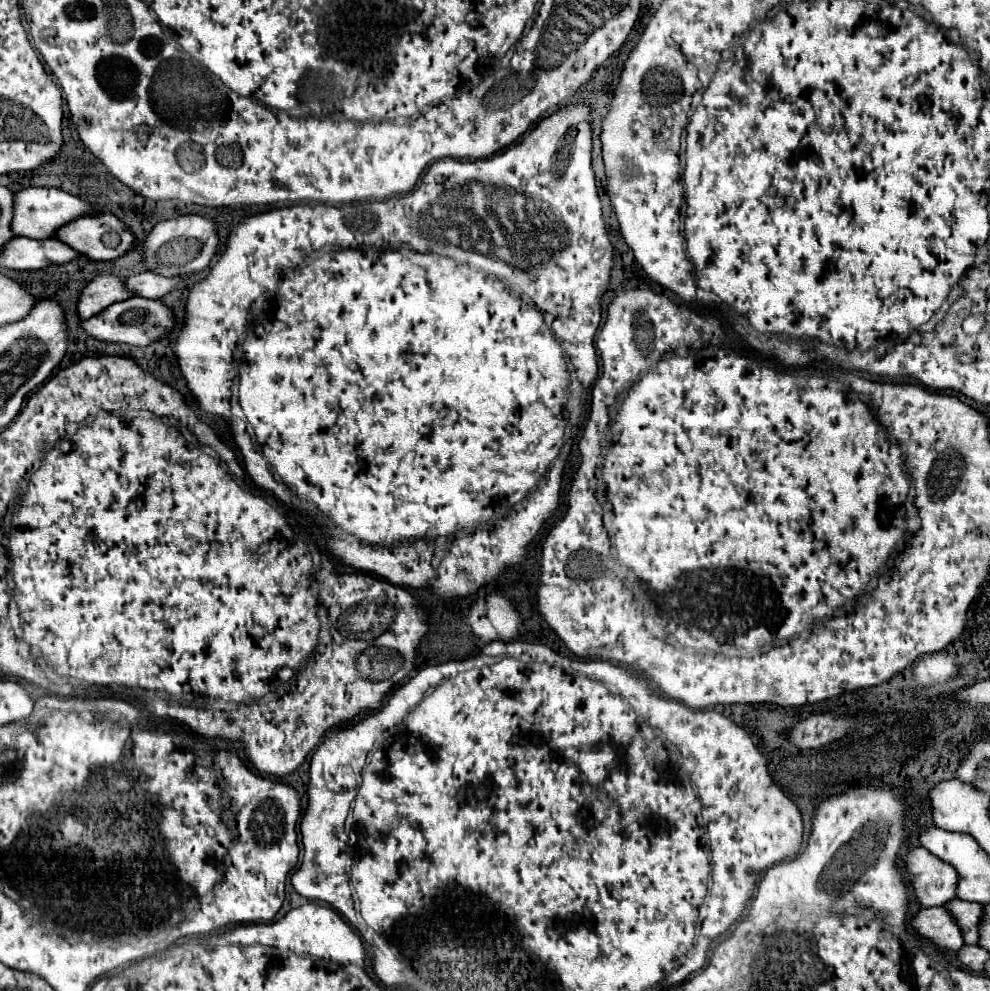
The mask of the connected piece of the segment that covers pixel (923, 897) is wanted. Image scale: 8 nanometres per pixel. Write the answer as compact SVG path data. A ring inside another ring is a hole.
M919 846L903 857L903 868L911 872L917 900L923 908L945 906L957 896L959 876L951 864L935 858L927 848Z

